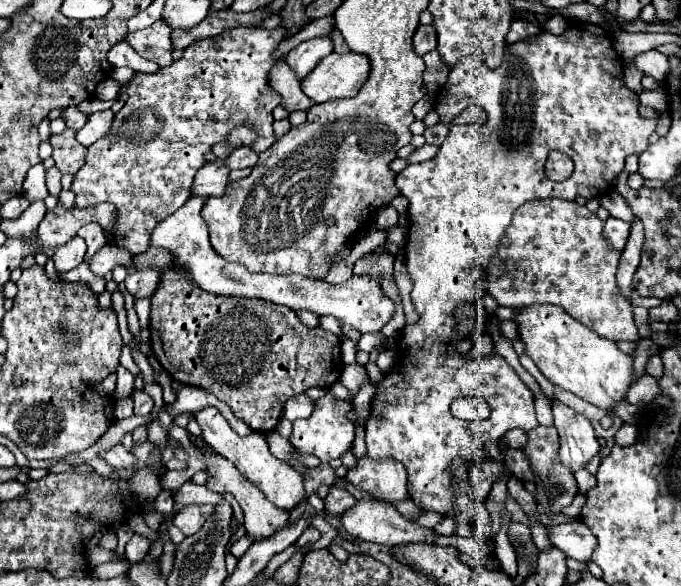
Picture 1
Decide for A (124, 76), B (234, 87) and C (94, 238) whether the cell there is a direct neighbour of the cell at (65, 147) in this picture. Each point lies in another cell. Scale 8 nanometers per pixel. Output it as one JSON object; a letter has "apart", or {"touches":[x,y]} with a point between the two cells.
{"A":"apart","B":{"touches":[84,161]},"C":"apart"}

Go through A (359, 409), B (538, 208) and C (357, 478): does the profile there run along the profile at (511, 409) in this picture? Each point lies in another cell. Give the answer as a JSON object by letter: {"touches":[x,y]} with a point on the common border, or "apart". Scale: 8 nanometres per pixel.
{"A":{"touches":[371,403]},"B":{"touches":[507,228]},"C":{"touches":[400,462]}}

